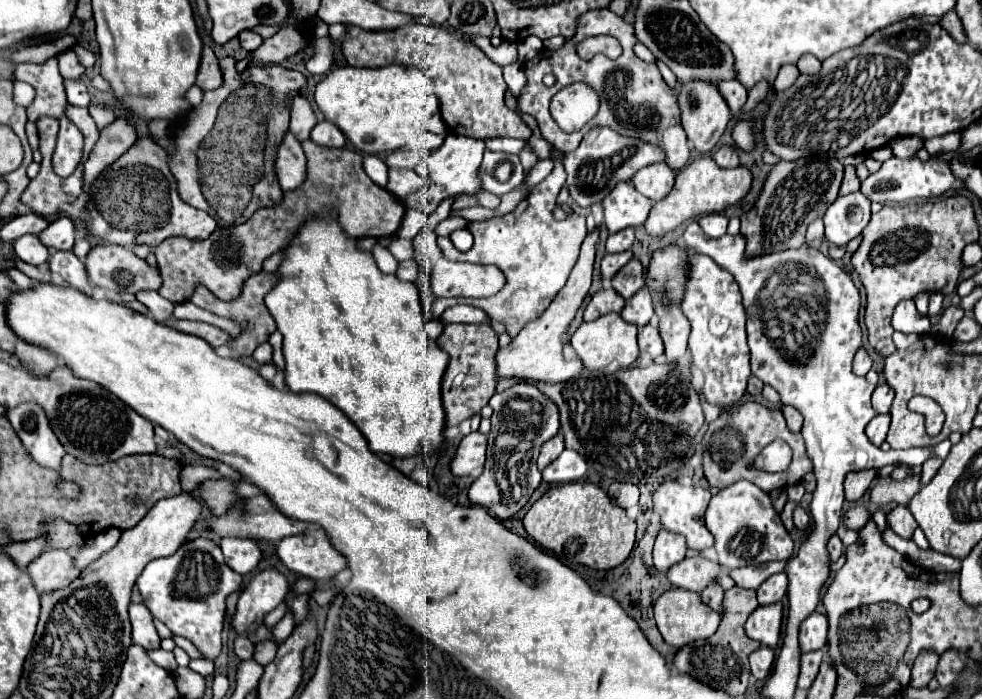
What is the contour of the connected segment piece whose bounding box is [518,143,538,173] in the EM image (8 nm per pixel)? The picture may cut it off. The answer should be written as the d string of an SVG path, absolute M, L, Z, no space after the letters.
M526 143L524 145L524 149L518 153L518 157L520 157L520 161L522 161L522 167L526 169L526 173L528 173L528 169L532 167L532 165L536 165L536 161L538 161L538 157L536 157L536 153L532 151L532 147Z

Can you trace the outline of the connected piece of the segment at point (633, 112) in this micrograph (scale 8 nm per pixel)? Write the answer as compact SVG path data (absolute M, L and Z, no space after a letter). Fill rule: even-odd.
M594 9L594 11L584 13L580 17L576 35L572 39L568 39L558 51L542 49L534 59L524 63L524 73L528 77L528 83L526 83L524 93L518 99L518 109L522 113L532 115L538 123L538 129L542 133L542 137L564 153L574 151L580 145L580 141L582 141L582 137L586 135L588 129L592 129L592 127L610 127L620 135L642 137L646 143L662 147L664 155L666 155L666 159L664 159L666 165L672 171L678 171L678 169L686 167L688 161L690 161L690 147L688 147L688 141L686 141L686 133L680 125L678 91L666 85L666 81L662 79L662 75L660 75L660 71L654 63L646 63L646 61L642 61L634 55L634 51L632 51L634 41L636 41L634 27L630 23L626 23L622 17L614 15L612 11ZM594 33L608 33L608 35L616 37L620 41L622 49L624 49L622 55L616 61L612 61L608 57L594 57L592 61L582 61L576 53L576 47L582 39L592 37ZM548 73L552 73L556 77L556 83L552 87L546 87L542 83L542 75L548 75ZM574 81L584 81L592 89L598 91L600 111L578 133L564 133L556 125L556 121L552 119L552 115L548 111L548 105L550 105L550 99L554 97L556 91L560 91L566 85L572 85ZM624 91L626 91L626 97L624 97Z

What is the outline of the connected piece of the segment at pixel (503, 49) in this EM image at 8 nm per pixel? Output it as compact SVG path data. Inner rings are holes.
M462 33L462 35L466 35L467 37L470 37L470 39L472 39L472 43L480 47L480 49L482 49L482 51L484 51L484 53L486 53L486 55L488 55L488 57L490 57L490 59L492 59L492 61L496 63L496 65L500 65L500 67L506 67L506 65L510 65L510 63L514 63L514 61L518 59L518 51L516 51L516 43L510 43L510 41L502 41L502 45L498 45L498 47L494 47L494 45L490 43L489 38L482 37L480 35L468 35L465 33Z

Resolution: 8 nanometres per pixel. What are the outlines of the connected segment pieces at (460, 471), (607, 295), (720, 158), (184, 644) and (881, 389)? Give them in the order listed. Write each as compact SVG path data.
M470 433L466 435L458 449L456 449L456 457L452 461L452 473L462 477L462 475L470 475L472 469L476 467L484 467L486 461L486 435L482 433Z
M602 289L602 291L594 293L592 299L590 299L590 303L586 305L584 321L594 321L600 315L610 313L610 311L620 313L622 311L622 305L624 305L624 299L614 289Z
M724 145L722 149L718 149L718 151L714 153L714 161L716 161L716 165L722 167L722 169L734 169L734 167L740 165L740 163L738 163L738 155L736 155L736 151L734 151L730 145Z
M174 635L172 639L174 639L174 643L176 643L178 647L182 647L182 649L184 649L184 651L190 655L190 659L202 657L202 655L200 655L200 651L198 651L198 649L196 649L196 647L194 647L194 645L188 641L188 639L184 639L184 637L178 637L178 635Z
M886 383L876 385L876 389L872 393L872 405L878 413L888 413L892 399L894 399L894 391L890 389L890 385L886 385Z

